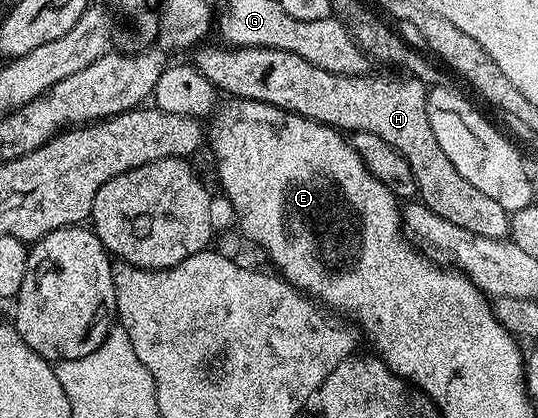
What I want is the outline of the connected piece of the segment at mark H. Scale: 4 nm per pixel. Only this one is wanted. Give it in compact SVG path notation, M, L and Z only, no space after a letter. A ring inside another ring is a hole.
M205 47L196 49L195 68L206 76L214 89L222 88L230 92L230 97L239 100L279 106L284 112L294 112L320 124L328 124L345 134L379 134L383 142L407 158L411 174L415 174L420 203L439 214L439 218L447 218L447 222L455 222L455 226L483 238L503 240L509 236L510 213L505 212L499 202L487 198L487 194L475 190L475 186L459 175L455 166L451 166L447 154L439 150L439 142L435 142L435 133L427 120L427 87L423 82L412 78L388 80L385 76L374 74L331 74L327 70L319 70L319 66L311 66L307 58L299 58L299 54L285 50Z

